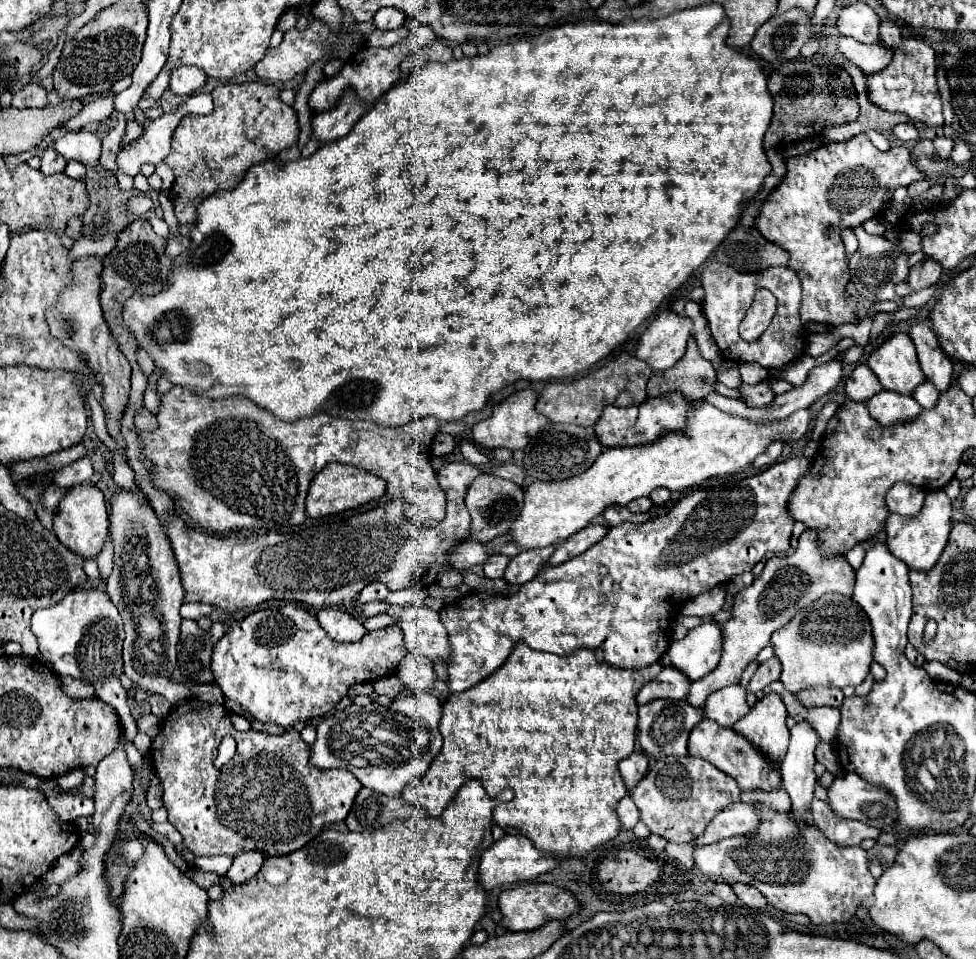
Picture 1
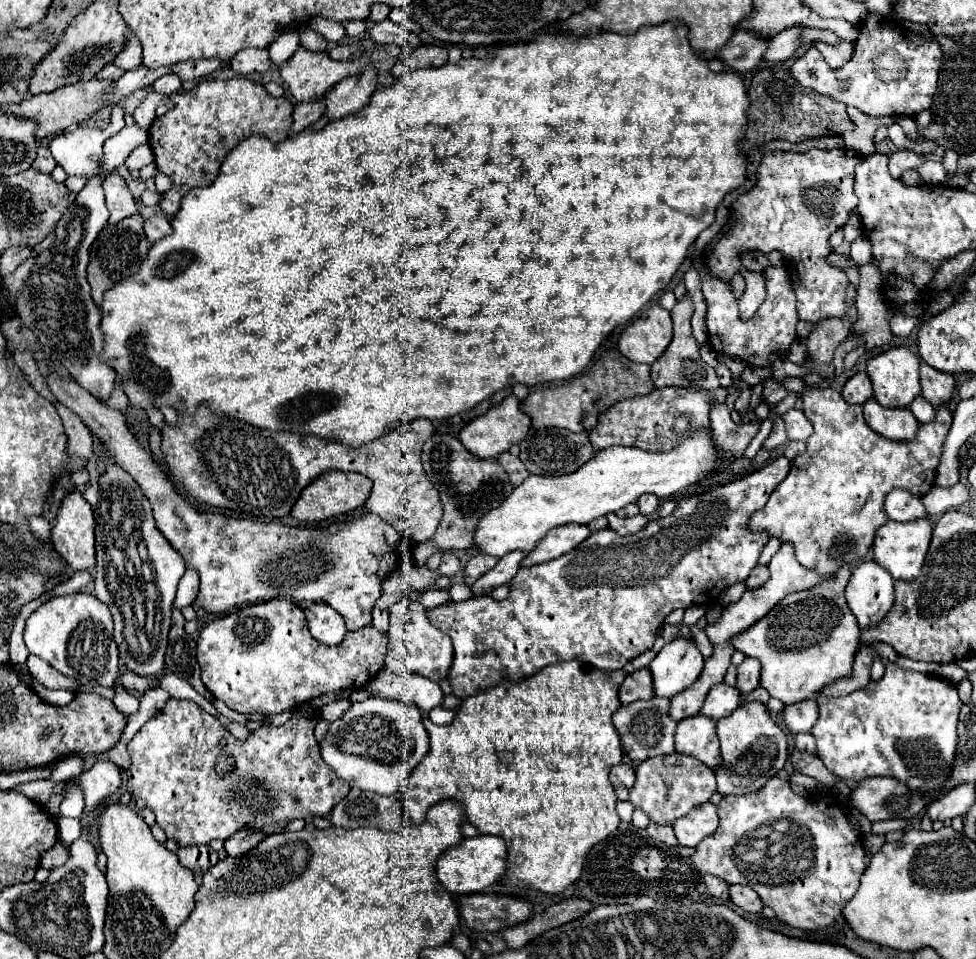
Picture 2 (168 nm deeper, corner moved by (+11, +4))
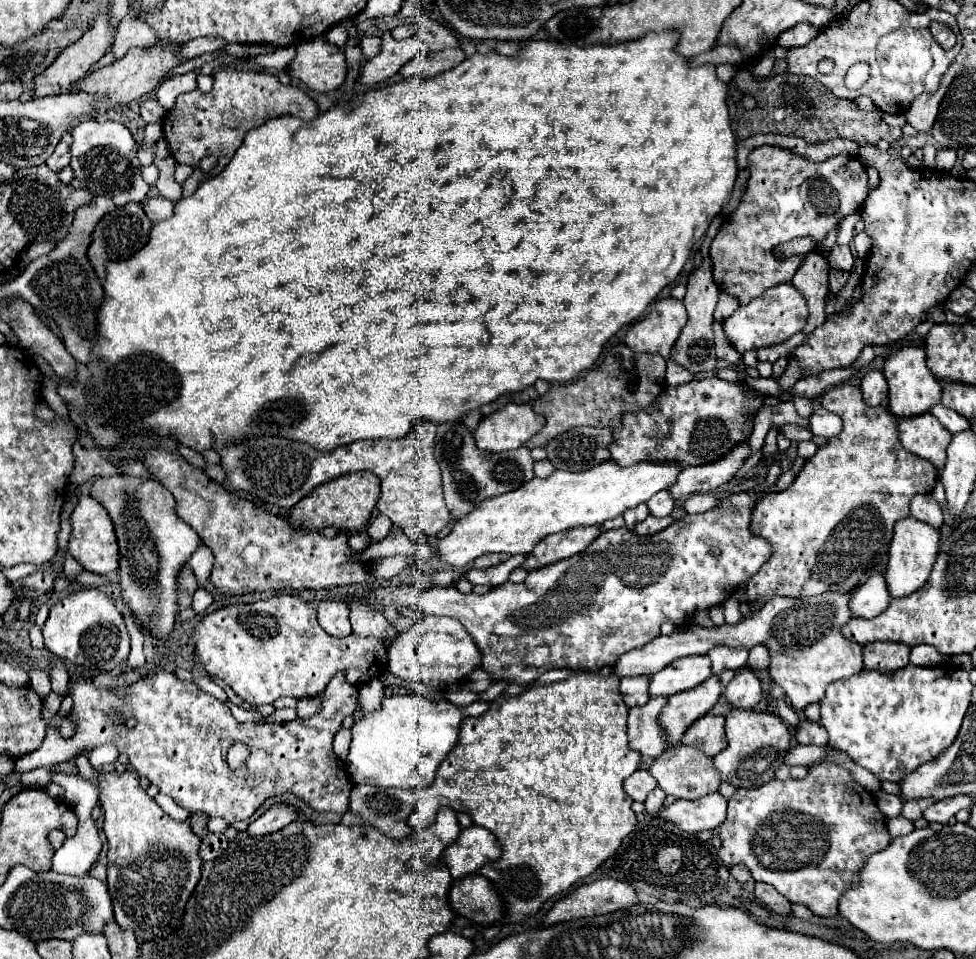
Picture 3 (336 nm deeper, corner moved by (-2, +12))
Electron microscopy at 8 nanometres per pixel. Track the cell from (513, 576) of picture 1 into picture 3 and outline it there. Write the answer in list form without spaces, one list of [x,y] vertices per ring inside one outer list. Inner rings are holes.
[[[514,555],[514,557],[510,557],[508,561],[504,561],[504,563],[496,565],[496,567],[488,567],[488,569],[474,569],[472,567],[472,569],[468,569],[466,579],[472,585],[492,585],[492,587],[498,587],[498,585],[508,581],[510,571],[520,567],[524,559],[526,557],[522,557],[522,555]]]

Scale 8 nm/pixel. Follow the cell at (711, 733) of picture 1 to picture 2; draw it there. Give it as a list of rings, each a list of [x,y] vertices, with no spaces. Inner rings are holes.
[[[693,715],[681,719],[675,731],[675,751],[693,755],[711,769],[721,767],[719,737],[715,733],[715,723],[705,715]]]

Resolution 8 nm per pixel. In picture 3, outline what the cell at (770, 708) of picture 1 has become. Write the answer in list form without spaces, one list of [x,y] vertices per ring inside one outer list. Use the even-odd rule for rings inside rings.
[[[732,709],[726,715],[726,737],[728,737],[728,747],[714,757],[714,767],[718,769],[722,783],[730,783],[734,787],[760,787],[762,783],[774,779],[772,769],[776,769],[784,757],[784,753],[790,749],[790,731],[788,727],[780,721],[780,717],[772,713],[756,713],[756,711],[744,711],[744,709]],[[760,751],[772,753],[770,765],[764,765],[760,769],[752,769],[752,763],[744,763],[746,759],[760,755]]]

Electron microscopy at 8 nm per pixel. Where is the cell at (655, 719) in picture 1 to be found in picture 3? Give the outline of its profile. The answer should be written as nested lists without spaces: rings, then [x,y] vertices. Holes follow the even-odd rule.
[[[656,697],[642,707],[632,707],[628,713],[630,747],[650,759],[658,757],[668,749],[666,737],[658,725],[658,713],[664,705],[666,705],[666,699]]]

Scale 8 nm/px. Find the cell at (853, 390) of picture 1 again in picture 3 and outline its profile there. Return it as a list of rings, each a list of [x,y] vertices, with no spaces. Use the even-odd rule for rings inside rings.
[[[868,371],[862,379],[860,389],[864,393],[864,401],[872,407],[882,405],[888,397],[888,385],[886,385],[886,377],[882,371]]]

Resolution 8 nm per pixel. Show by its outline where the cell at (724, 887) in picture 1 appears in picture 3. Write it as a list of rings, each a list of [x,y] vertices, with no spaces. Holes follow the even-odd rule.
[[[732,865],[730,867],[730,873],[732,877],[746,889],[746,891],[754,891],[754,877],[750,875],[750,871],[746,869],[746,865]]]

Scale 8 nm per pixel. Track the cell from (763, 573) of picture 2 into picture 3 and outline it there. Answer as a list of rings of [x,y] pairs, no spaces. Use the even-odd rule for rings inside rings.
[[[850,383],[832,387],[822,395],[822,405],[840,415],[844,429],[806,461],[794,483],[778,493],[766,493],[752,509],[750,531],[772,545],[770,559],[748,581],[748,603],[766,603],[772,597],[804,599],[826,591],[848,593],[862,585],[872,571],[886,559],[894,537],[894,523],[910,515],[910,497],[914,493],[930,493],[936,483],[936,467],[916,455],[910,455],[898,439],[898,419],[884,405],[870,407],[862,399],[862,391]]]

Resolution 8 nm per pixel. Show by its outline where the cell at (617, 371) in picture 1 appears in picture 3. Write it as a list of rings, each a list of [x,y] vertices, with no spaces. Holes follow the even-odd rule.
[[[626,345],[612,347],[602,363],[590,369],[582,379],[570,385],[556,385],[544,397],[538,397],[532,405],[534,413],[546,419],[544,429],[534,435],[526,447],[544,447],[546,441],[558,437],[574,427],[610,427],[618,429],[622,425],[624,413],[636,413],[646,409],[664,389],[666,389],[666,361],[650,353],[634,353]]]

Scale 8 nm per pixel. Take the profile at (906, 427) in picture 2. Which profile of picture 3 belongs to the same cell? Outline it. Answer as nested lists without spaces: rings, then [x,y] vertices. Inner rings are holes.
[[[932,413],[918,415],[912,419],[898,421],[900,443],[914,455],[928,459],[936,469],[938,477],[942,475],[946,463],[946,447],[952,441],[952,433],[946,433],[938,419]]]

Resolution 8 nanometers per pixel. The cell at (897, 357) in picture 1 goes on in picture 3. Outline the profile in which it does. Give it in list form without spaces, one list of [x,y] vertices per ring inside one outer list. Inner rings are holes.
[[[902,347],[894,351],[884,363],[884,375],[888,379],[888,407],[896,417],[908,419],[928,413],[930,405],[940,403],[940,381],[926,367],[926,353],[922,347]]]

